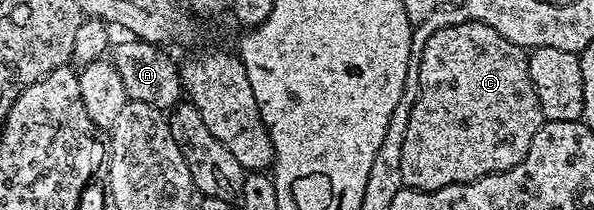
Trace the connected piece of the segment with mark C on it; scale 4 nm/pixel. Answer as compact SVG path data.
M462 21L456 25L445 27L433 35L429 35L429 39L421 51L419 91L415 95L415 102L405 127L405 139L401 147L401 179L406 188L420 189L421 191L437 191L441 187L460 185L466 181L476 181L490 173L500 173L506 169L512 169L517 167L517 163L521 163L521 159L525 159L525 155L529 151L529 143L533 143L533 135L537 135L539 126L545 120L539 106L539 100L535 94L535 88L529 79L528 56L528 50L523 49L519 45L509 43L509 39L505 39L497 31L493 31L493 27L489 27L480 21Z

